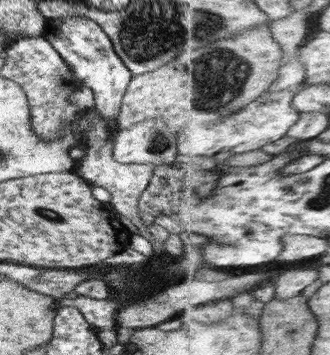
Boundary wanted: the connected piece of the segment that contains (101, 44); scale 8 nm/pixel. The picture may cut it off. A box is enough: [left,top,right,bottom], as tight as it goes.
[41,17,130,131]

